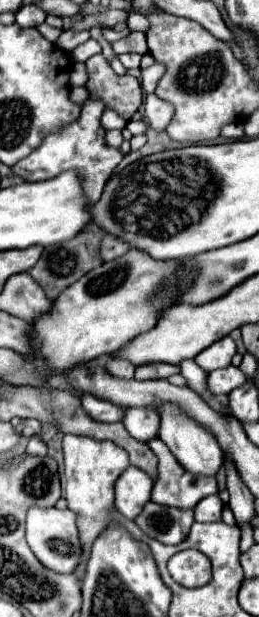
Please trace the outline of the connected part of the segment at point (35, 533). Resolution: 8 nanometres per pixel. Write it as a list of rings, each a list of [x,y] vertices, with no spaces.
[[[31,507],[27,511],[27,543],[45,567],[59,573],[73,573],[83,559],[83,547],[81,547],[79,529],[77,529],[77,515],[69,509]]]

